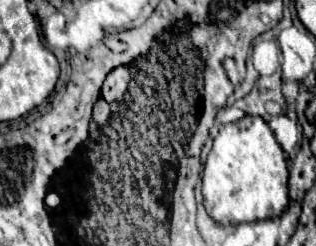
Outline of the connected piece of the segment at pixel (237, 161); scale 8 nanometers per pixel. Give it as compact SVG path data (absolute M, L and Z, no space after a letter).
M245 116L219 128L203 166L203 204L217 224L243 224L281 216L289 206L287 160L267 122Z

